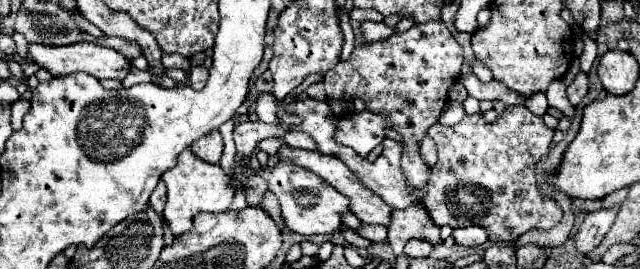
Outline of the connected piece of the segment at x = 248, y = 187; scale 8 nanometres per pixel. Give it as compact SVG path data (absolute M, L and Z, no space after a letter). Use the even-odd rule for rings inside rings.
M237 158L233 172L235 172L237 180L241 180L239 184L243 186L249 206L261 204L263 192L271 190L281 204L281 214L283 214L285 224L291 232L297 232L303 236L315 236L315 234L335 234L341 230L343 212L349 212L349 200L341 192L331 188L323 178L315 176L311 170L305 170L305 168L295 166L291 162L277 162L273 168L265 166L255 176L245 178L241 166L243 166L243 160ZM277 188L279 188L279 192L277 192ZM289 188L297 188L297 190L289 190Z

